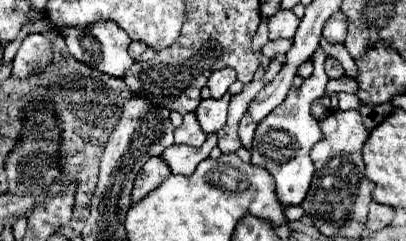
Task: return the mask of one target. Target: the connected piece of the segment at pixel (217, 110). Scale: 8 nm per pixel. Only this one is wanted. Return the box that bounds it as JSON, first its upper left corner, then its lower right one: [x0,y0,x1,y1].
[196,92,230,134]

